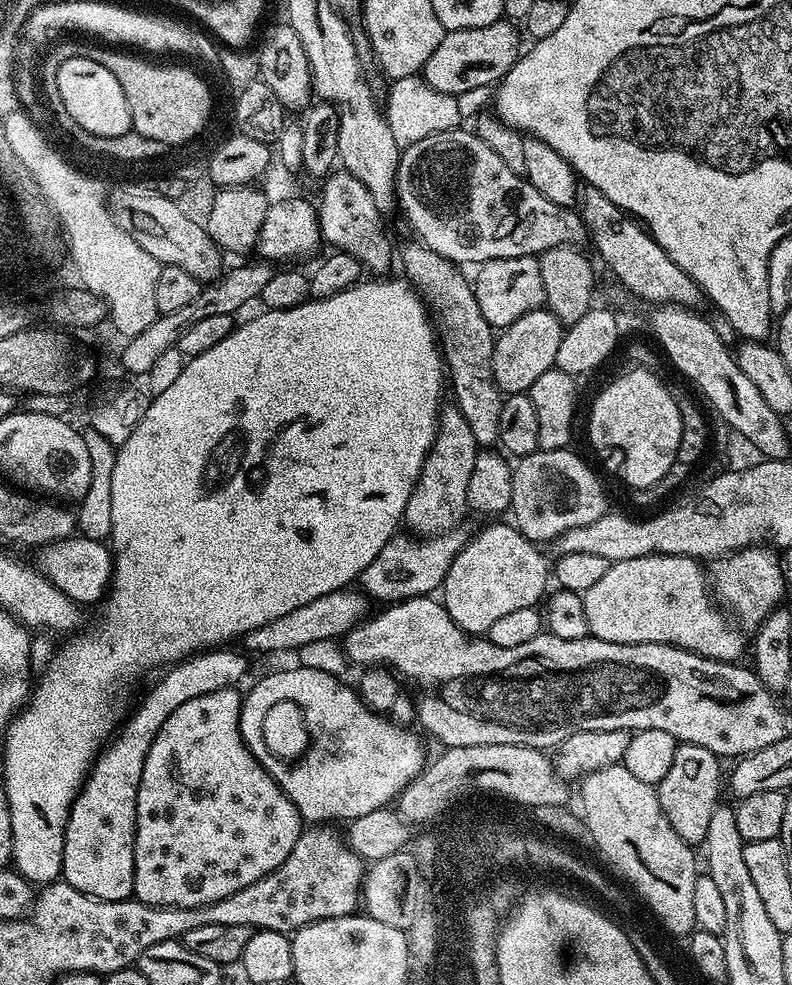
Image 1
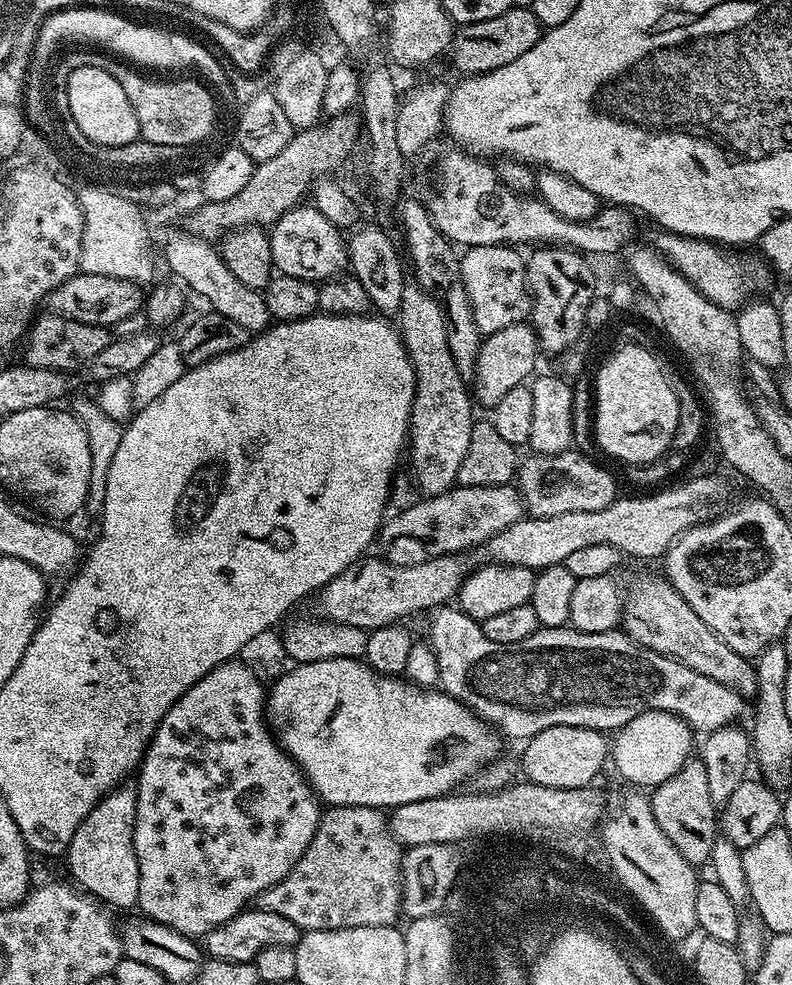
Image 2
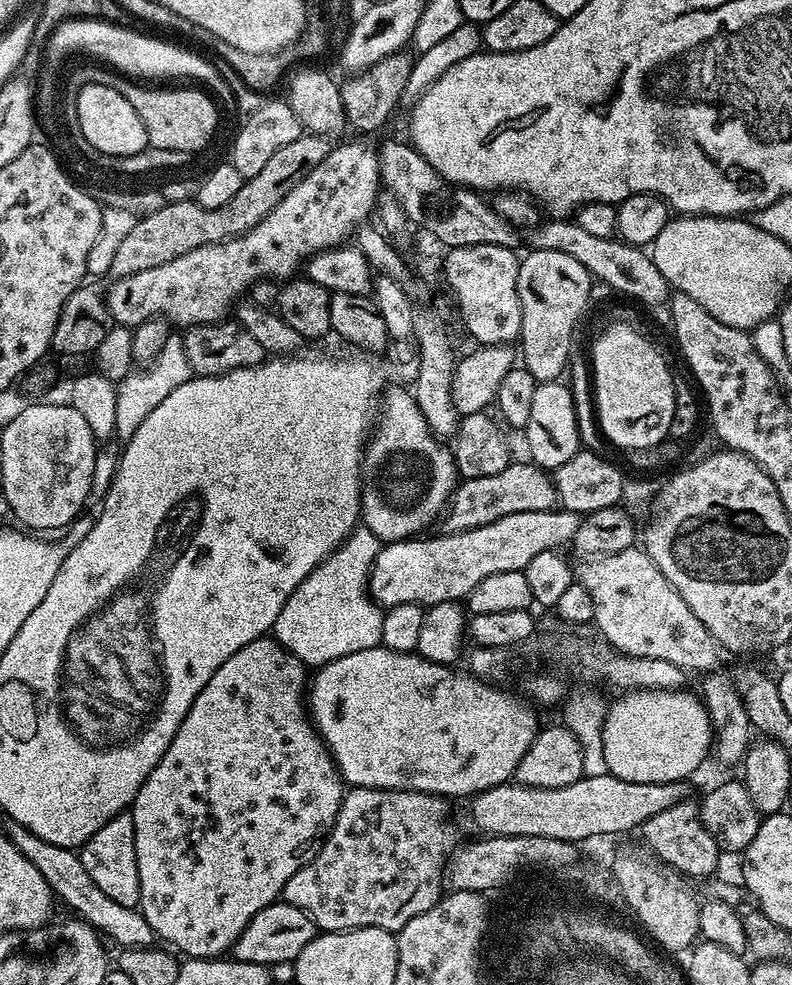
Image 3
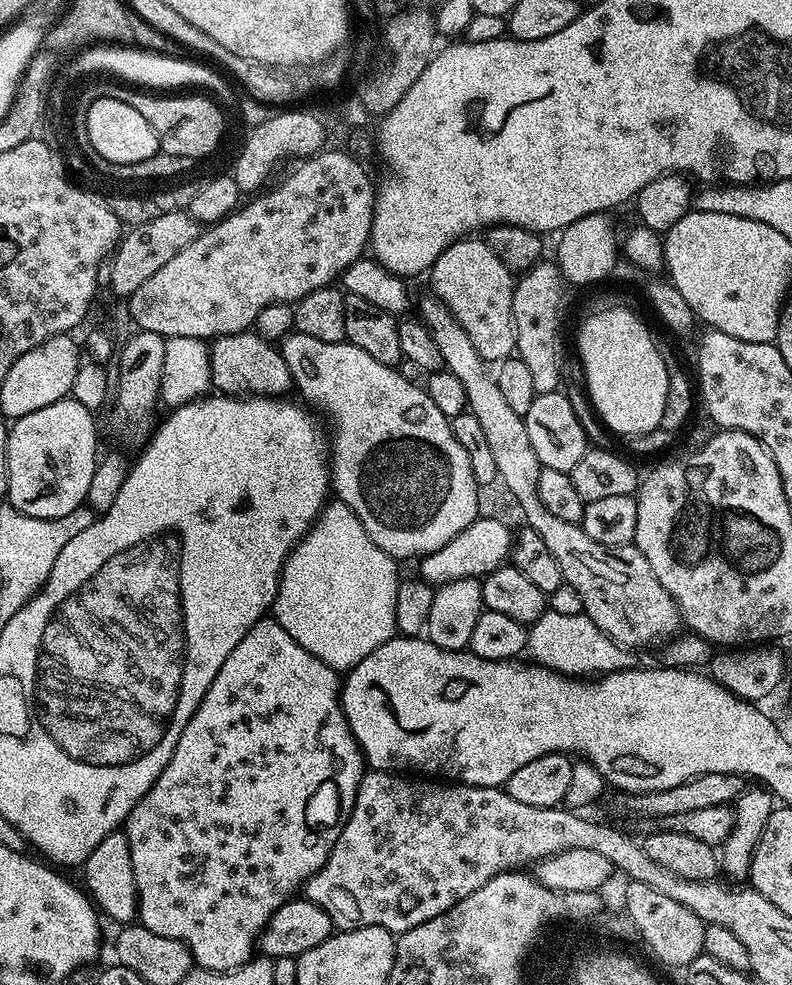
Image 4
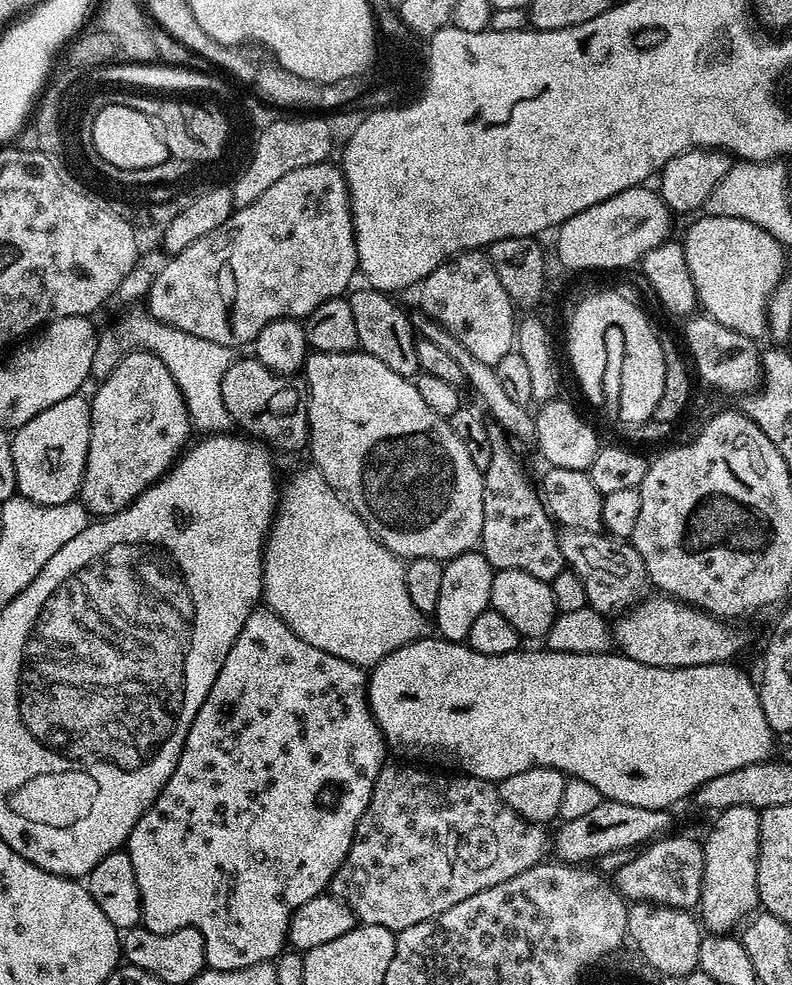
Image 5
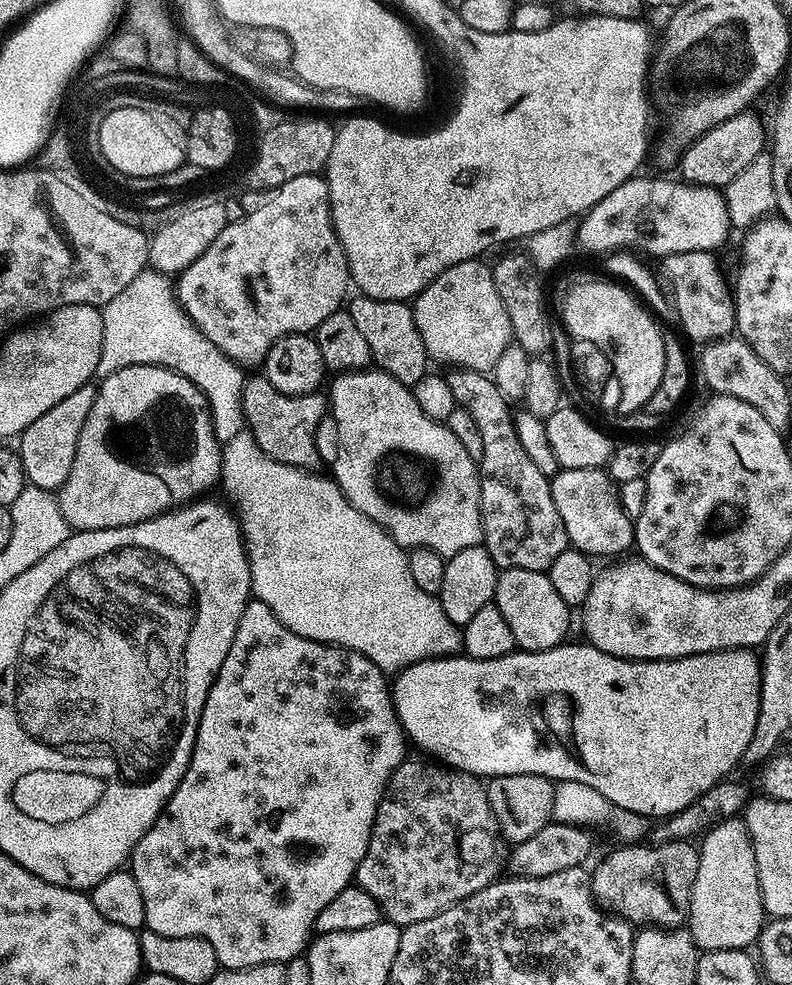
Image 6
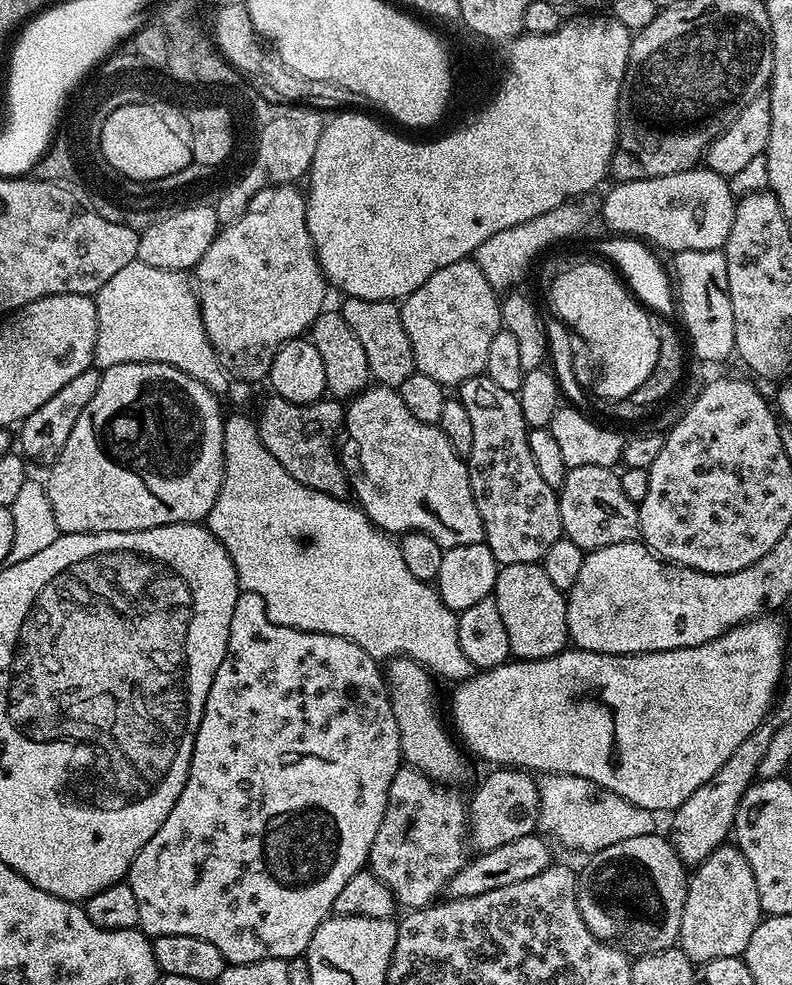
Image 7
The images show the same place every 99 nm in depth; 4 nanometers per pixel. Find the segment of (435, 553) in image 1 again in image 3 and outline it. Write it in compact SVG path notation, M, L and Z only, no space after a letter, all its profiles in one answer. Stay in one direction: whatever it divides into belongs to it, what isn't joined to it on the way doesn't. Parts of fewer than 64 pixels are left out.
M531 463L509 464L502 474L489 474L486 478L461 479L452 491L448 506L442 516L445 533L474 530L486 526L506 514L522 514L530 510L553 511L557 507L556 490L552 487L552 477L545 469Z

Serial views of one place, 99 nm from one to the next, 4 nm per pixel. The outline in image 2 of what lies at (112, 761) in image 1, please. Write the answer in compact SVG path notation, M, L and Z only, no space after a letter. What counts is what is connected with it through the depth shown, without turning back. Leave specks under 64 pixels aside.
M135 787L113 788L97 802L90 814L86 814L78 830L74 830L74 838L68 843L66 859L68 868L72 871L71 879L88 895L96 897L101 904L112 910L137 907L138 858L134 850L135 825Z

